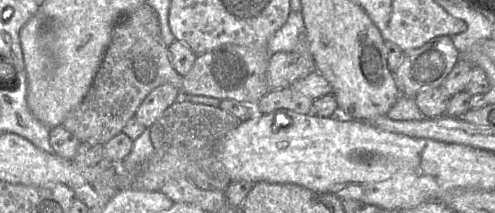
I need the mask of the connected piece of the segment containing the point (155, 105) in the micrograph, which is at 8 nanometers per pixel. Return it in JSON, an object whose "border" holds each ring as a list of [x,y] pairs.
{"border":[[[162,84],[153,89],[138,107],[134,118],[145,128],[150,128],[161,114],[172,105],[179,90],[171,84]]]}

